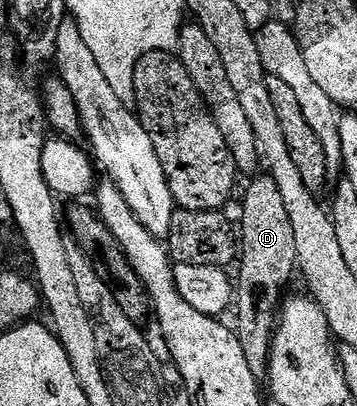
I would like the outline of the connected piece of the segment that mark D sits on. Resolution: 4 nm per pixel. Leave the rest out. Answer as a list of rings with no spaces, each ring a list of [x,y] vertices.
[[[260,174],[253,177],[242,202],[239,239],[240,251],[238,260],[238,276],[234,297],[236,324],[234,331],[240,340],[244,356],[247,357],[248,368],[252,376],[259,382],[269,377],[271,344],[284,292],[292,274],[296,272],[298,257],[296,256],[296,236],[293,235],[292,220],[289,219],[281,197],[280,188],[273,177]]]

